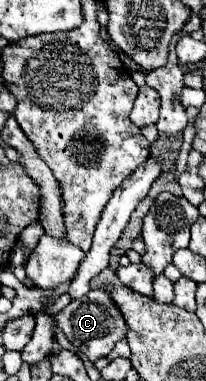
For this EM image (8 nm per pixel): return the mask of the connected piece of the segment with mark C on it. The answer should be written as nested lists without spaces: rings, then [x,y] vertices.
[[[104,288],[90,290],[88,296],[84,296],[82,300],[72,300],[62,312],[56,314],[56,322],[58,322],[58,328],[66,334],[66,338],[76,342],[76,346],[80,346],[84,350],[84,354],[88,356],[90,362],[106,356],[114,348],[114,344],[118,340],[122,340],[128,332],[128,324],[122,316],[120,308],[112,300],[110,292],[106,292]]]

